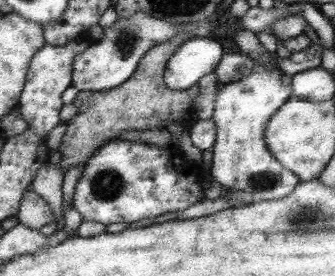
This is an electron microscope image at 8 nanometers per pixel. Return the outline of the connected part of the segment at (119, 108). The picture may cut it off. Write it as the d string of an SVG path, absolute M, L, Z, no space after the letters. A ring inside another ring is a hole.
M177 34L167 42L156 43L140 59L132 77L112 90L77 93L72 101L72 104L77 107L77 114L66 121L65 134L61 138L61 144L55 155L52 156L59 165L61 173L65 173L70 165L77 165L77 163L81 163L81 167L83 167L97 150L111 139L122 137L124 131L149 131L165 128L161 121L167 120L180 123L184 127L183 123L187 123L194 114L192 101L198 94L198 87L189 89L189 93L171 93L164 83L163 73L168 59L185 40L192 36L191 34ZM125 105L147 105L147 107L127 109Z

